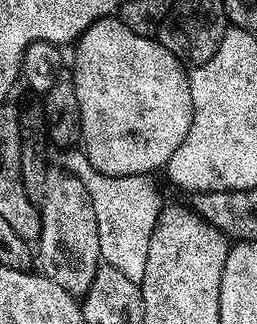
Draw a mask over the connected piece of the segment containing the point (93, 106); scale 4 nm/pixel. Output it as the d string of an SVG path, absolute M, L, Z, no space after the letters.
M118 17L97 18L92 21L90 28L81 35L78 42L74 43L75 66L73 65L73 77L75 80L75 91L77 92L77 104L81 112L81 149L87 155L89 164L97 168L97 172L108 174L114 178L121 176L133 176L134 174L154 175L154 170L162 171L167 162L181 148L181 140L189 136L189 128L193 124L193 96L191 95L191 79L188 71L182 62L175 58L175 51L154 48L155 50L143 50L149 46L149 39L145 36L137 36L135 30L125 28L125 24L120 22Z

